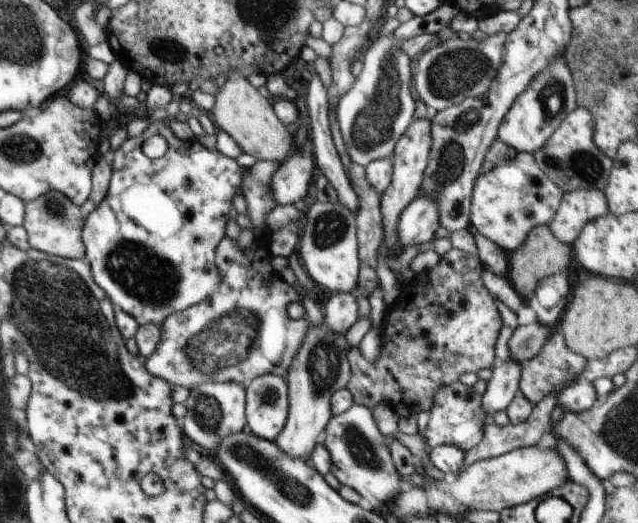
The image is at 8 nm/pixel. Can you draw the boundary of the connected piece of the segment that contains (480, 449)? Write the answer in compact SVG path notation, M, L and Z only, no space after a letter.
M552 392L532 405L532 413L524 423L498 427L494 422L486 422L483 440L465 454L465 466L497 458L515 449L538 445L542 436L551 431L552 410L558 405L558 396L558 392Z

